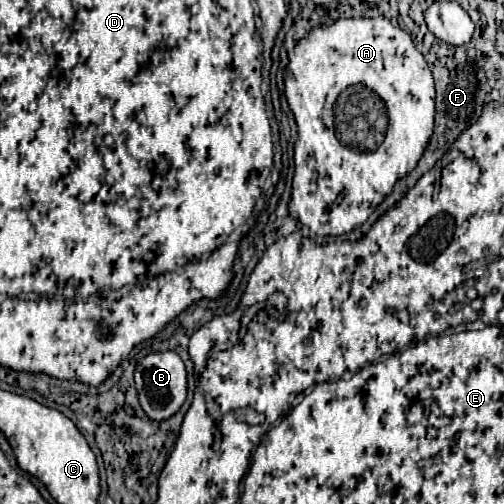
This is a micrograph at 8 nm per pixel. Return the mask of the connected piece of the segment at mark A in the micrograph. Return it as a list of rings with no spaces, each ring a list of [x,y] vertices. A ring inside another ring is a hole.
[[[343,18],[333,26],[313,28],[309,36],[299,40],[299,44],[289,52],[289,60],[291,62],[285,70],[285,96],[299,128],[289,212],[315,234],[339,236],[361,226],[375,206],[393,190],[397,178],[417,166],[433,132],[433,116],[436,114],[433,76],[423,54],[413,46],[411,36],[385,18]],[[351,84],[371,88],[385,104],[381,104],[379,118],[375,122],[367,122],[363,142],[339,144],[333,130],[333,104]]]

